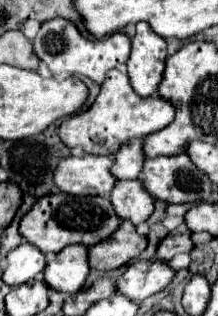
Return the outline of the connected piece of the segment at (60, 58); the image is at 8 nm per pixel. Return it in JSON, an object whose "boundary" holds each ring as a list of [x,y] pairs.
{"boundary":[[[54,18],[42,24],[40,32],[32,40],[34,54],[48,66],[52,76],[86,76],[94,80],[96,84],[102,84],[106,78],[106,72],[116,68],[118,64],[124,64],[130,56],[130,38],[126,34],[112,34],[100,40],[86,40],[80,36],[80,32],[62,18]]]}

